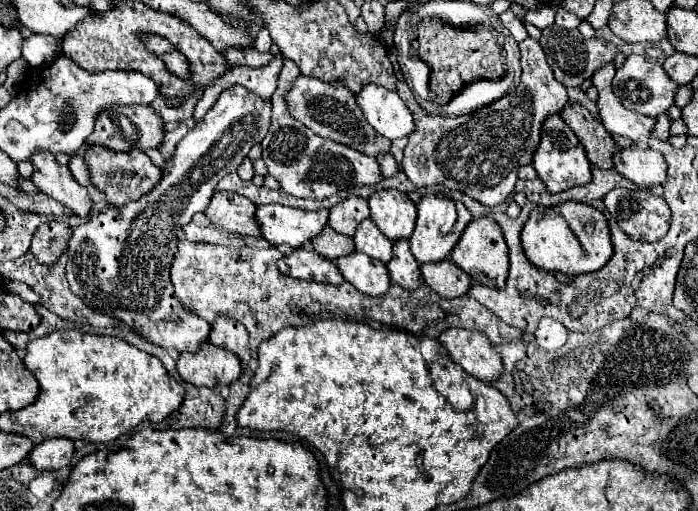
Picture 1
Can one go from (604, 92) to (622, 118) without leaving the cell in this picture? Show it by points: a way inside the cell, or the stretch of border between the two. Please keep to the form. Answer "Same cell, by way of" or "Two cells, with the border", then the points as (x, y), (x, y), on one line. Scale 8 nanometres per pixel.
Same cell, by way of (614, 108)

